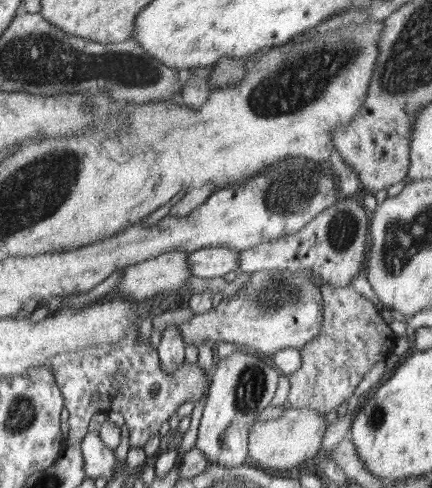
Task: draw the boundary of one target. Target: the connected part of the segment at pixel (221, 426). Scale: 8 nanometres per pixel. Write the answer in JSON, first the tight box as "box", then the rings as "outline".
{"box":[196,352,281,467],"outline":[[[234,352],[225,360],[216,358],[213,370],[213,379],[208,390],[208,397],[204,405],[203,415],[200,419],[196,447],[198,447],[211,464],[219,464],[226,467],[237,467],[249,463],[249,428],[256,417],[271,404],[275,395],[279,378],[281,377],[274,368],[266,365],[262,356]]]}

